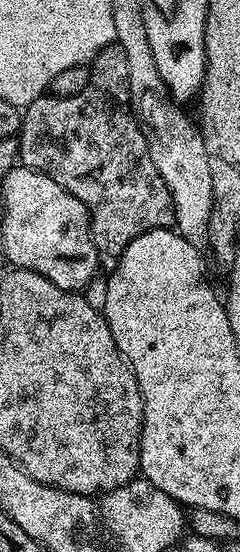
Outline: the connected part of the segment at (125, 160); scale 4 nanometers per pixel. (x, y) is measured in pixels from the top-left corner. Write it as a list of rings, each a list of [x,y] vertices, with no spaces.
[[[115,41],[106,45],[102,51],[93,56],[89,67],[87,89],[83,89],[83,93],[75,93],[75,97],[63,97],[62,99],[52,93],[46,93],[40,95],[35,101],[31,101],[29,107],[24,108],[19,132],[19,163],[20,166],[41,171],[47,177],[59,181],[59,185],[63,185],[63,189],[67,189],[67,193],[71,193],[75,197],[79,197],[79,201],[83,201],[83,205],[89,210],[89,234],[97,246],[98,256],[116,257],[123,253],[123,249],[127,249],[127,245],[131,245],[131,241],[135,241],[135,237],[147,233],[151,229],[172,228],[174,226],[171,193],[167,189],[163,177],[159,177],[159,169],[155,169],[155,161],[151,161],[151,153],[147,149],[147,141],[141,131],[141,124],[138,123],[137,116],[133,114],[133,105],[129,102],[127,53],[123,53],[123,49]]]

